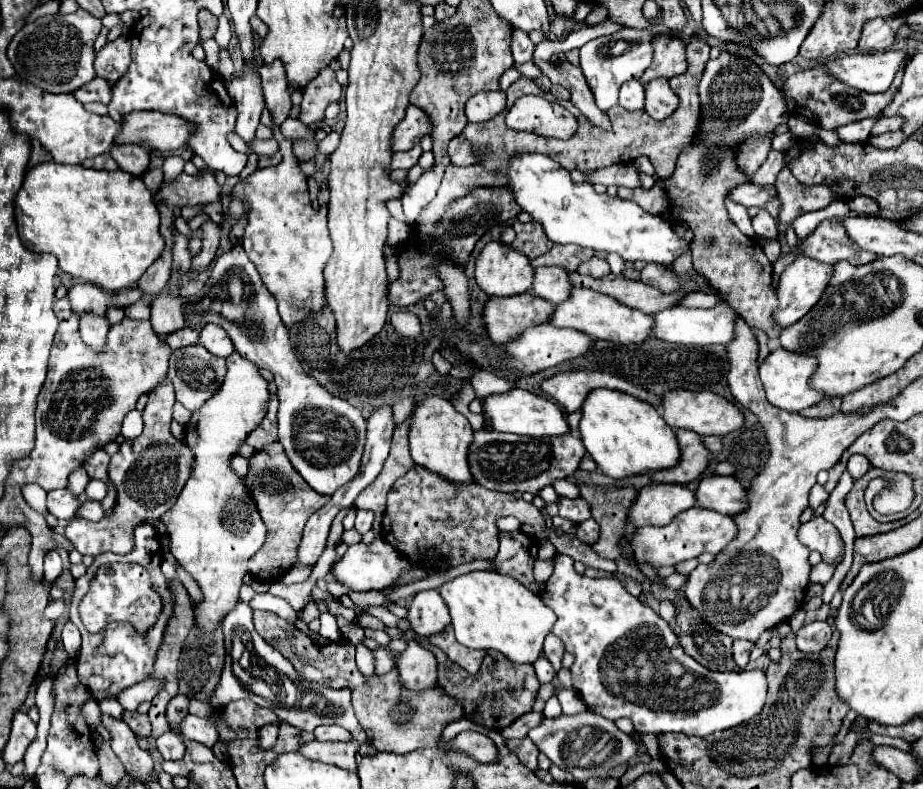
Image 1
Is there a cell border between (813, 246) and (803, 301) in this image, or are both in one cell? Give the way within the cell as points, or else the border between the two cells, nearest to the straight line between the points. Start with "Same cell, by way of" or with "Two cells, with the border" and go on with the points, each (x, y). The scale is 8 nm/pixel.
Two cells, with the border (776, 288), (778, 278), (781, 276), (783, 269), (800, 254), (807, 254), (812, 258), (818, 259), (821, 263), (828, 263), (834, 266)

